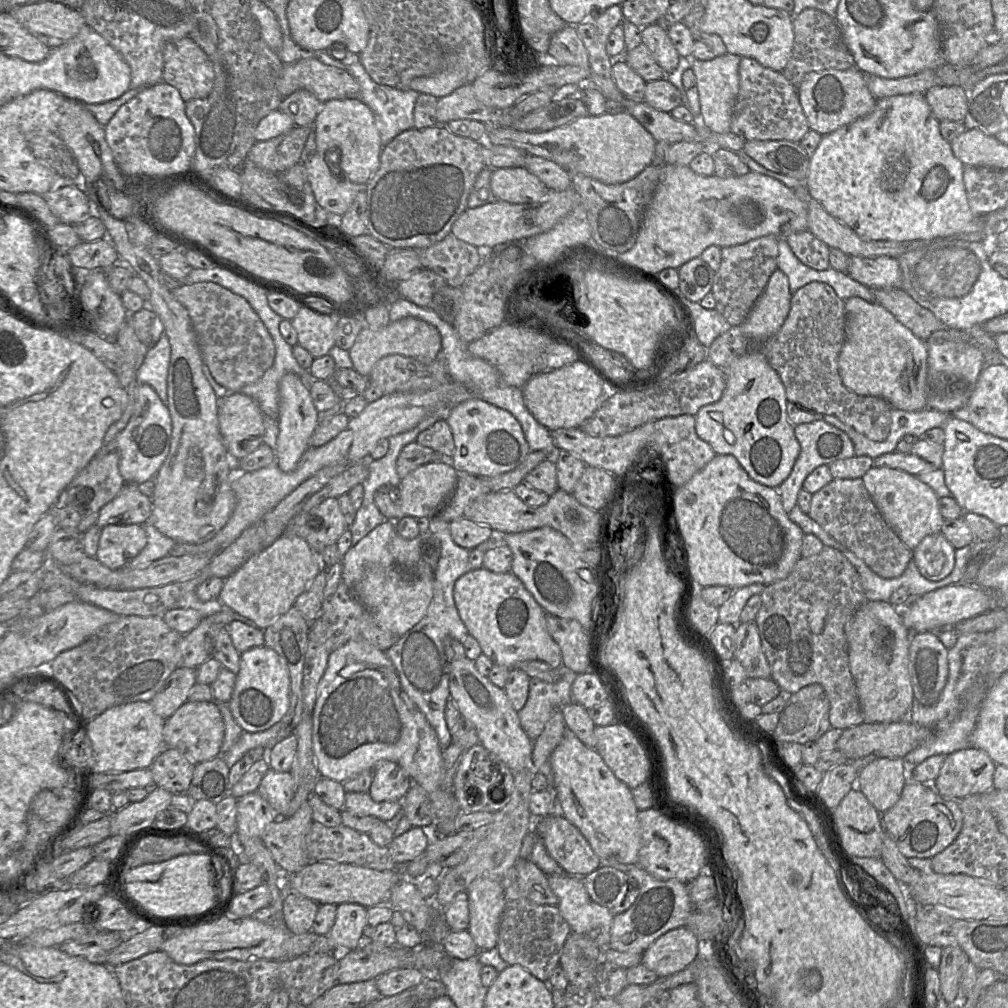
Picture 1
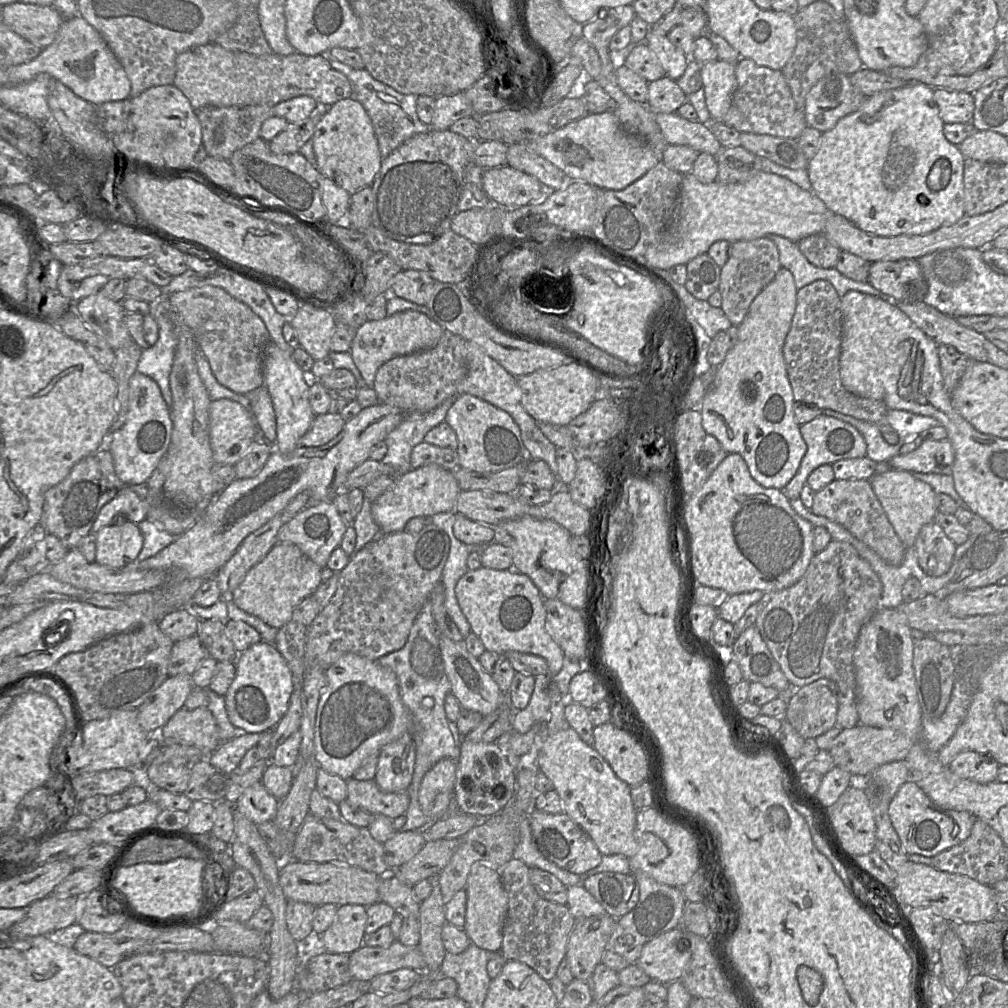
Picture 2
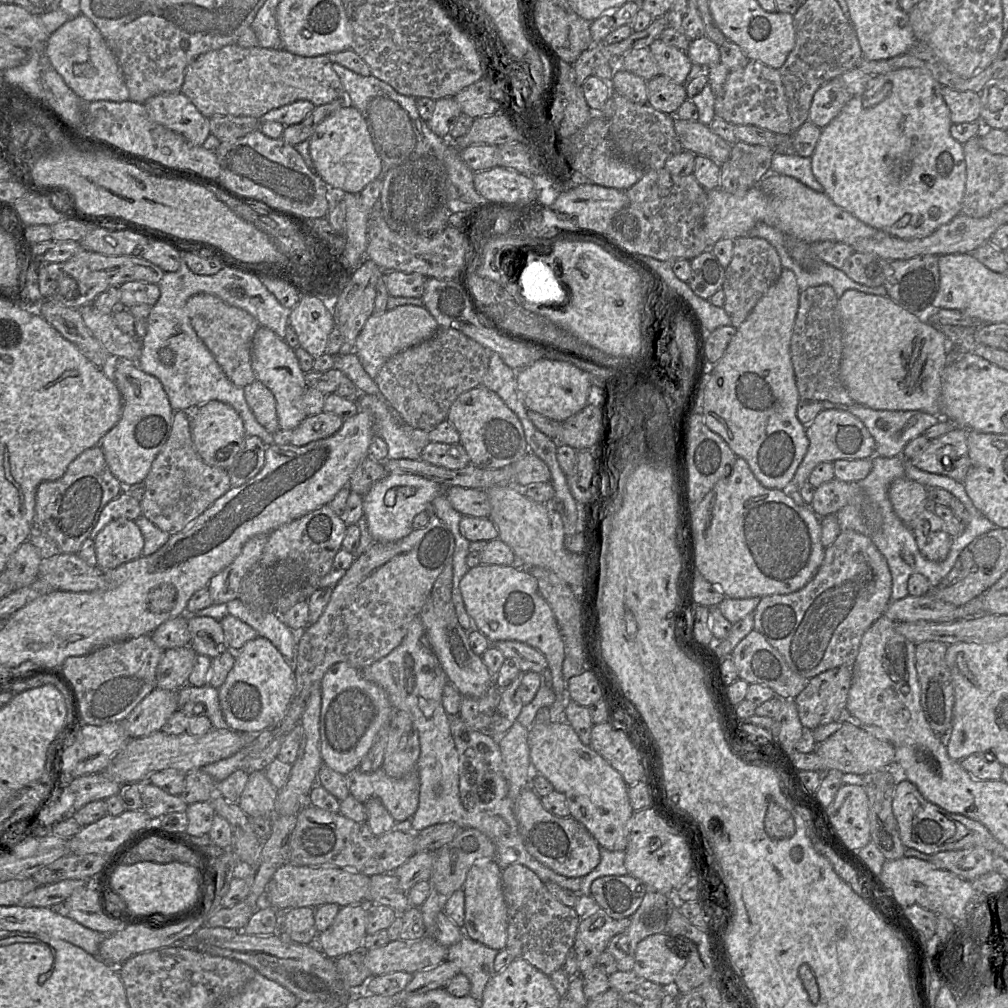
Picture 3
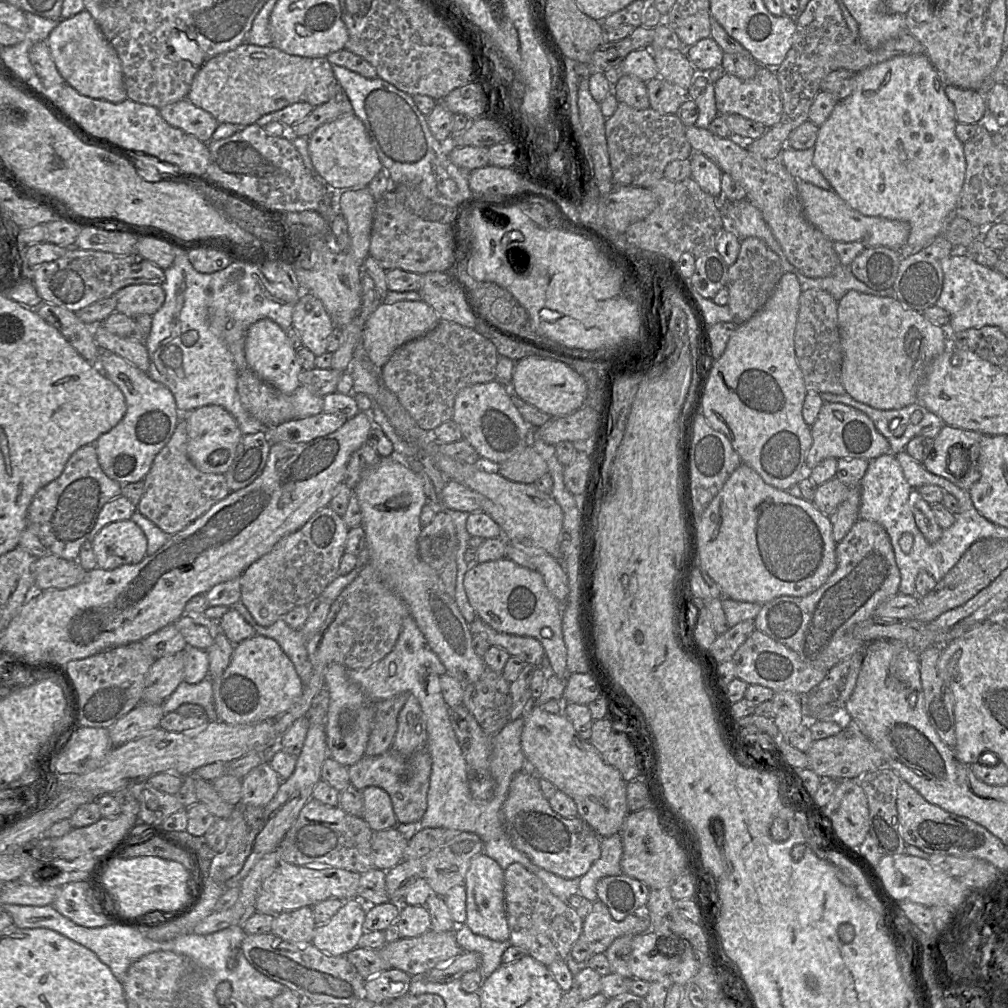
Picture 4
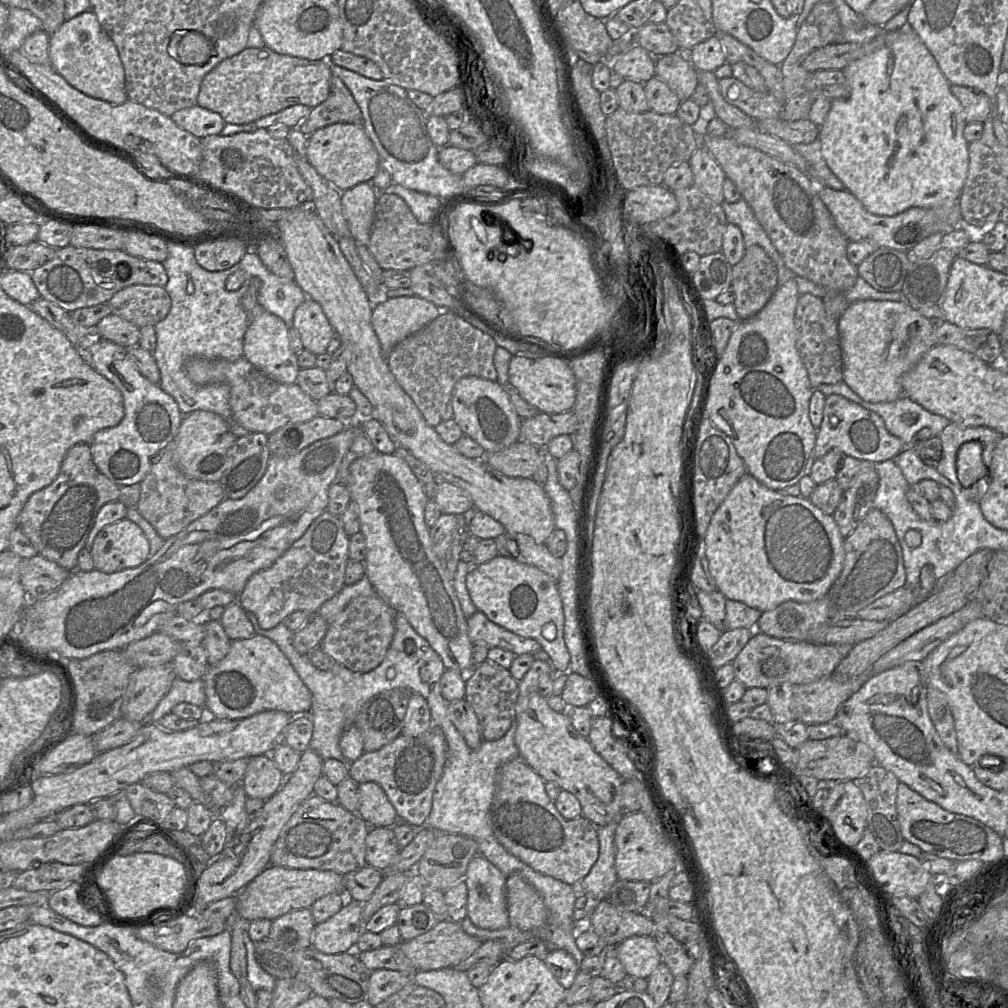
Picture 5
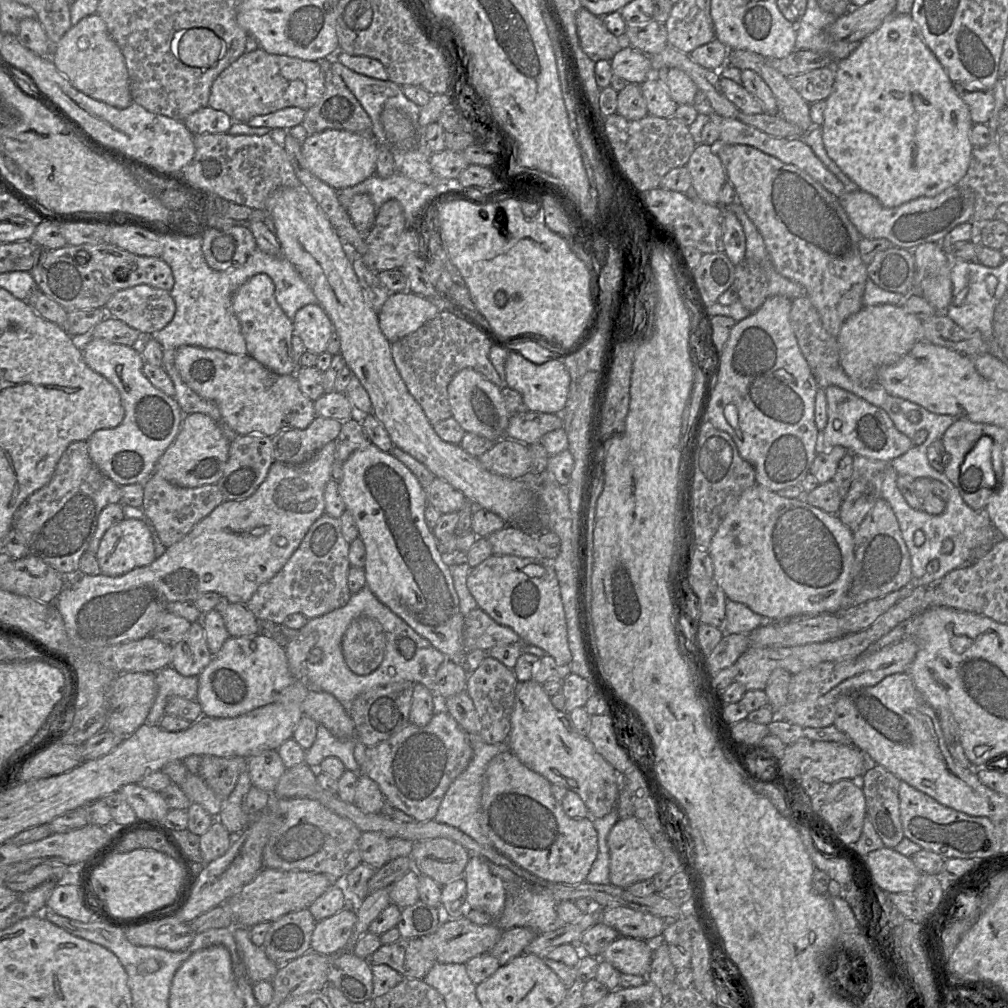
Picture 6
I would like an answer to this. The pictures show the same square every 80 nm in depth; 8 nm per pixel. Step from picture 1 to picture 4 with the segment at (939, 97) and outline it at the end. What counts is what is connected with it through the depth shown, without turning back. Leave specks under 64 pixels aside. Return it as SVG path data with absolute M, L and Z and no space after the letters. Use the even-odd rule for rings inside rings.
M946 85L945 94L954 105L958 123L977 123L984 116L986 112L986 102L983 92Z

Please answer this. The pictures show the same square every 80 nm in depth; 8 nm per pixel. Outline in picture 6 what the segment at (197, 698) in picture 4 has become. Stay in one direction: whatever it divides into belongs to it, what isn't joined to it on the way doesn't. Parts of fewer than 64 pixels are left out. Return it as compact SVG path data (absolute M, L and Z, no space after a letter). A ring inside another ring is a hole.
M172 666L165 667L155 673L157 695L147 716L146 723L158 724L166 715L165 708L172 696L179 696L187 700L197 700L198 677L185 677L179 674Z

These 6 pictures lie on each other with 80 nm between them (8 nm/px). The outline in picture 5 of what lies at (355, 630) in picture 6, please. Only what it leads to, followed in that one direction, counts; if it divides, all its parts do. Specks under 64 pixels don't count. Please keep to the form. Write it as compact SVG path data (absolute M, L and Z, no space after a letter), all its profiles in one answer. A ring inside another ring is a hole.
M378 594L356 597L328 625L320 648L353 672L369 672L382 662L388 651L395 633L396 614Z

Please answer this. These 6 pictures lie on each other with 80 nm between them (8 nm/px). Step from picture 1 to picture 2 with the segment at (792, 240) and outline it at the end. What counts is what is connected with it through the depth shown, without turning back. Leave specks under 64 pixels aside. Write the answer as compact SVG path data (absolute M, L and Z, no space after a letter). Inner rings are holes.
M823 234L803 238L798 242L798 247L812 265L823 269L835 268L841 252Z

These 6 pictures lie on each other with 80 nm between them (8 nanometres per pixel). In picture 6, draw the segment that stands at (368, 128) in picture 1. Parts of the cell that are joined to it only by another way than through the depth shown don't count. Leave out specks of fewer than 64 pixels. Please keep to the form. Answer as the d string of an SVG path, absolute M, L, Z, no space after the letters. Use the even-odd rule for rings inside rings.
M327 129L308 135L300 148L308 170L335 190L359 184L376 172L377 143L374 137L364 137L346 130Z

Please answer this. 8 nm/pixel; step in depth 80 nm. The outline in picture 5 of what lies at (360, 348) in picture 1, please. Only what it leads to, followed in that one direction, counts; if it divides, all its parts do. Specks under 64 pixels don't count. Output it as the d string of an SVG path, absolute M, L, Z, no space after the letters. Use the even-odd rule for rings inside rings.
M417 295L376 302L371 323L382 354L387 358L399 342L423 329L441 312L435 304Z

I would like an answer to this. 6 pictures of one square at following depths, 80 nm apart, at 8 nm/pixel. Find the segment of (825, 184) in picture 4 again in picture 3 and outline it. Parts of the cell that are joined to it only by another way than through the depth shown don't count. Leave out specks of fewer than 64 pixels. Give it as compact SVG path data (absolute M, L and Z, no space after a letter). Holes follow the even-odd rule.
M774 154L771 161L771 173L795 178L816 192L824 192L822 185L816 180L811 168L811 158L798 154Z

